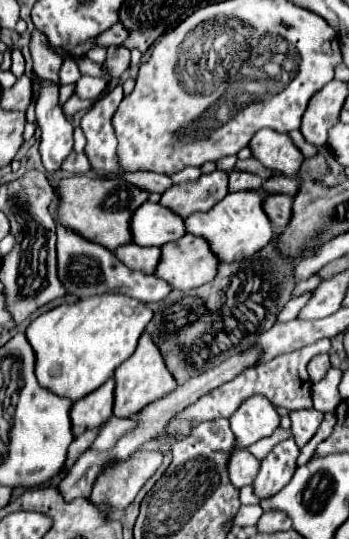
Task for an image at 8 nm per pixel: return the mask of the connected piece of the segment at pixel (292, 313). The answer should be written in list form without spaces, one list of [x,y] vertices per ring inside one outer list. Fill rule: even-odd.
[[[306,291],[304,295],[298,295],[298,297],[294,297],[288,305],[286,305],[286,309],[280,313],[280,321],[284,323],[284,321],[290,321],[290,319],[296,319],[298,317],[298,313],[302,311],[302,307],[308,303],[308,299],[312,297],[312,293],[310,291]]]

